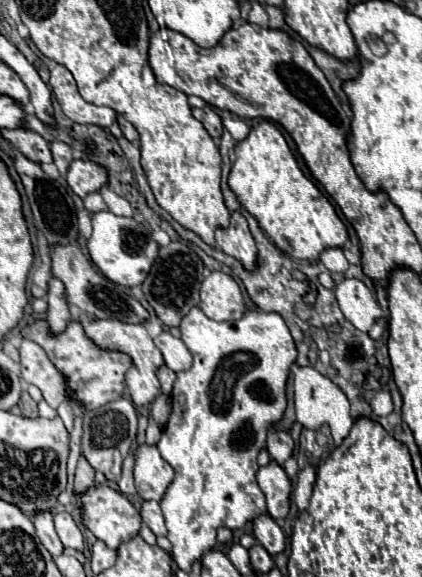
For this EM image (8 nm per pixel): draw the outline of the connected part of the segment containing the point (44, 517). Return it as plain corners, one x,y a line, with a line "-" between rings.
50,512
36,514
36,516
32,518
32,522
34,522
34,526
36,526
36,534
38,534
40,542
44,544
44,548
46,548
52,556
62,554
64,546
60,544
60,538
58,538
58,534
56,534
56,530
54,530
54,518
52,518
52,514
50,514

